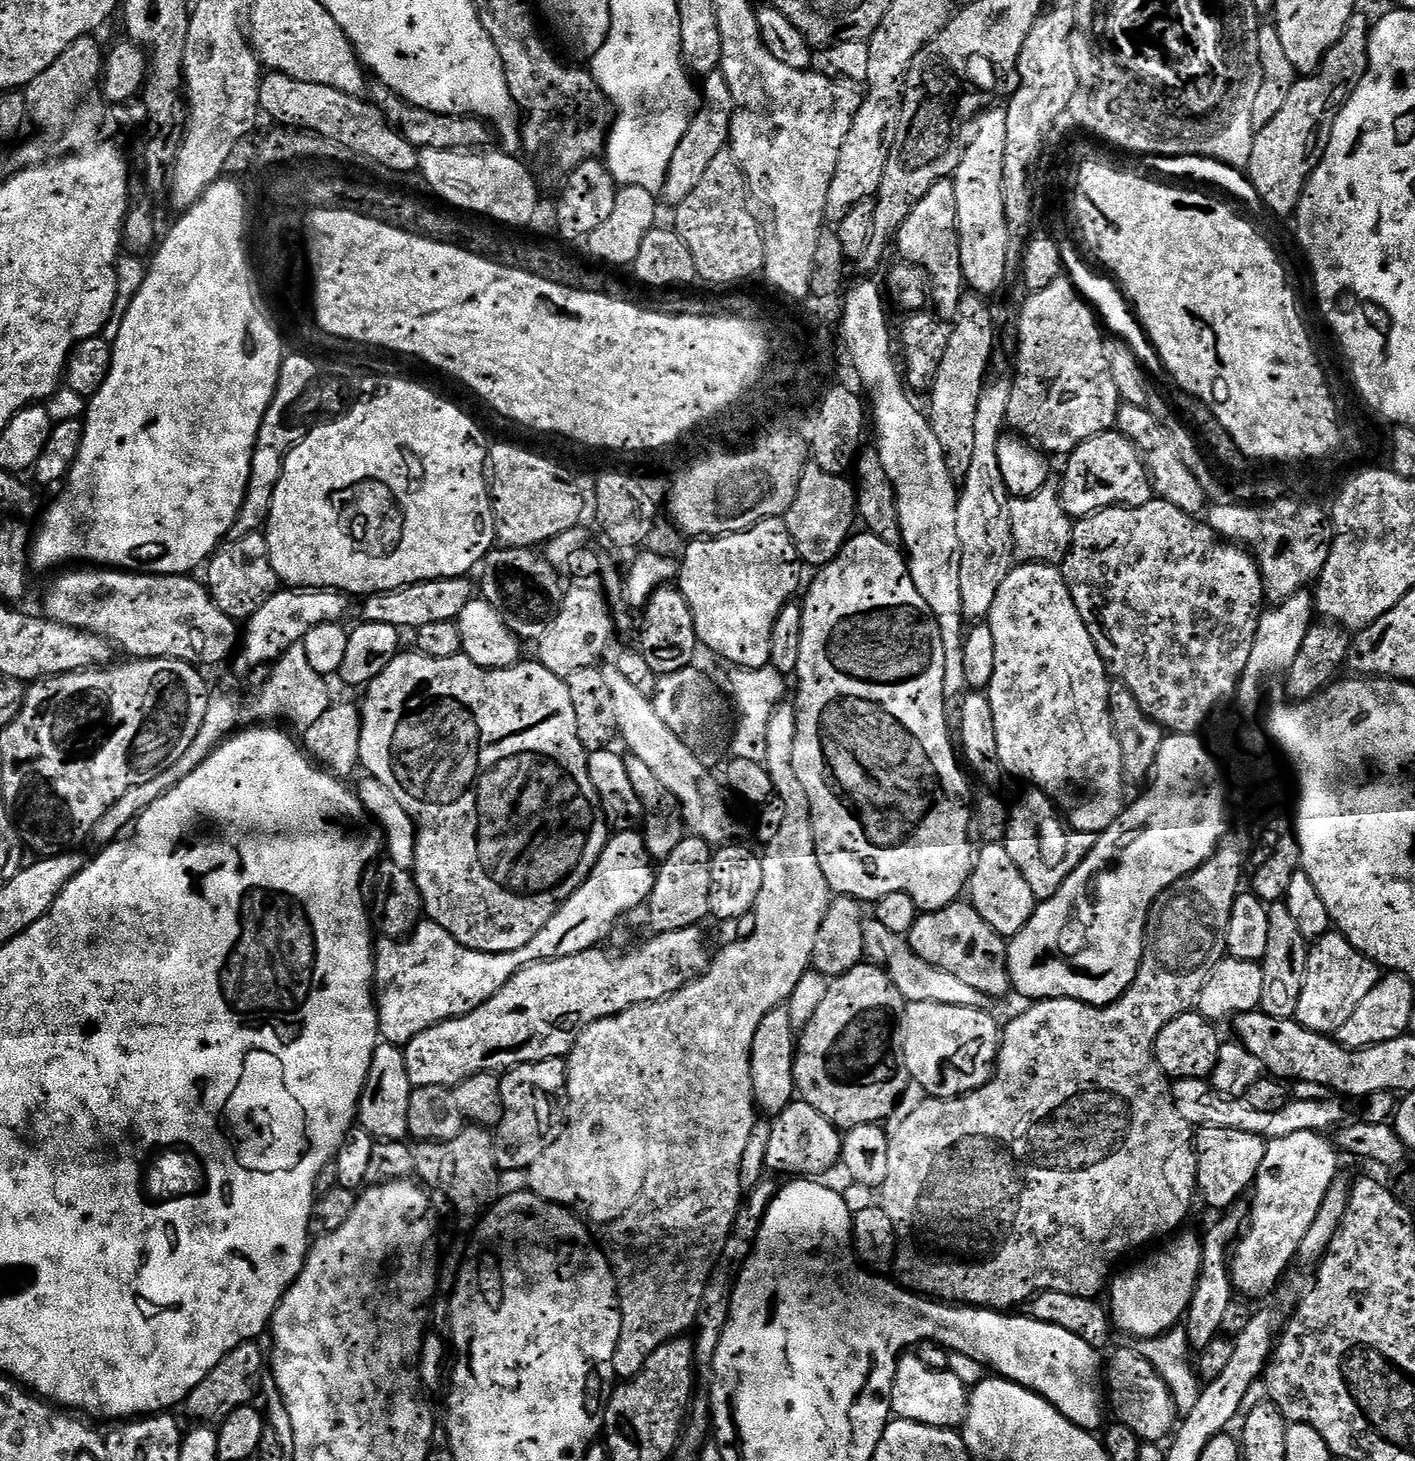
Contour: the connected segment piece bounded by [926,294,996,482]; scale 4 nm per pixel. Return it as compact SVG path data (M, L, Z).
M966 294L961 298L950 324L942 362L938 362L938 374L934 377L930 389L932 405L926 408L934 438L938 438L938 446L942 446L942 454L946 458L946 470L956 482L963 482L969 473L979 396L990 376L988 362L992 358L992 346L996 342L996 326L992 322L992 308L988 303L989 301L979 294Z

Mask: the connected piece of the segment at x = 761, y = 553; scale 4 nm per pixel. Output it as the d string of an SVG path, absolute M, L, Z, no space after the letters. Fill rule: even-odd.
M772 516L768 520L758 522L753 528L747 528L745 532L732 532L728 536L693 539L691 543L683 549L682 559L678 564L678 587L690 606L690 614L694 618L694 626L696 627L697 641L699 641L703 647L705 644L710 651L717 652L722 659L729 660L729 665L748 669L768 666L770 664L771 631L774 630L775 620L778 618L779 612L784 608L785 604L789 603L789 601L795 597L792 595L794 595L796 591L798 591L797 593L801 591L800 568L802 569L802 561L800 556L796 553L796 547L790 538L790 530L785 526L783 519L778 516Z

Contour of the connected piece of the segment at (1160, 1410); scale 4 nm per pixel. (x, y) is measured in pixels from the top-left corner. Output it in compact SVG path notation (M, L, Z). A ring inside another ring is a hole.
M1120 1348L1106 1360L1106 1400L1116 1411L1115 1419L1130 1426L1141 1442L1164 1442L1173 1435L1178 1424L1177 1397L1169 1390L1167 1382L1156 1373L1153 1361L1132 1348Z

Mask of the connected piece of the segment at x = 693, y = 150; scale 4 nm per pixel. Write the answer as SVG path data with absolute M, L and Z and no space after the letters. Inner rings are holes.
M719 70L711 72L710 75L703 77L702 84L704 84L702 103L695 109L692 124L686 130L686 134L682 134L682 142L678 142L674 150L674 158L670 158L670 166L666 170L662 200L663 203L665 200L669 206L686 202L686 198L698 186L698 182L702 182L710 162L714 162L714 157L725 151L730 144L734 105L724 73Z

